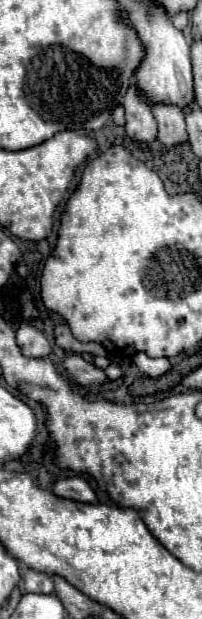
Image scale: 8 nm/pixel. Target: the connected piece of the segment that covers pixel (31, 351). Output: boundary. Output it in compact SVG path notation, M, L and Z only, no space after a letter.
M27 322L17 328L17 344L21 352L31 358L47 358L51 354L51 346L44 332Z

